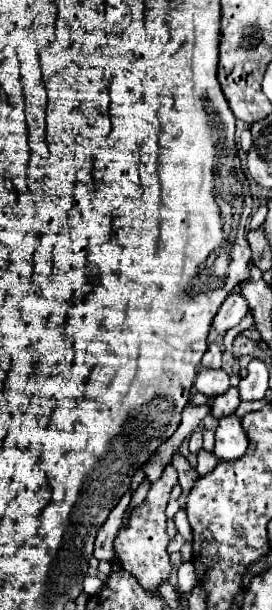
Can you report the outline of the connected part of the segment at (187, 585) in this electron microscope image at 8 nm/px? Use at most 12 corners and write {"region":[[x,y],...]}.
{"region":[[183,562],[177,570],[179,588],[191,592],[197,584],[193,562]]}

